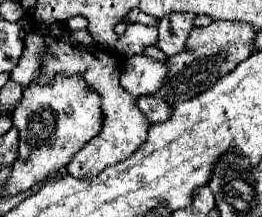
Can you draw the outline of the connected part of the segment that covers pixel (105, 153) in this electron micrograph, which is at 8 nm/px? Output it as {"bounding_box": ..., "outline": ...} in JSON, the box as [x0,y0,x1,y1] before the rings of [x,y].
{"bounding_box":[30,17,150,177],"outline":[[[30,17],[30,23],[32,23],[32,31],[40,33],[48,45],[48,51],[44,51],[42,55],[42,65],[34,83],[48,85],[56,75],[80,75],[86,81],[86,87],[90,91],[94,89],[102,101],[100,109],[104,121],[100,133],[90,143],[86,143],[80,153],[76,153],[76,159],[72,159],[66,165],[66,171],[74,177],[94,177],[100,173],[100,169],[106,169],[130,157],[130,153],[134,153],[134,149],[138,149],[138,145],[144,143],[150,123],[136,107],[136,99],[118,85],[118,77],[122,71],[122,59],[118,57],[118,53],[114,51],[110,53],[100,45],[84,45],[76,41],[66,23],[54,21],[54,25],[42,25],[34,17]]]}

